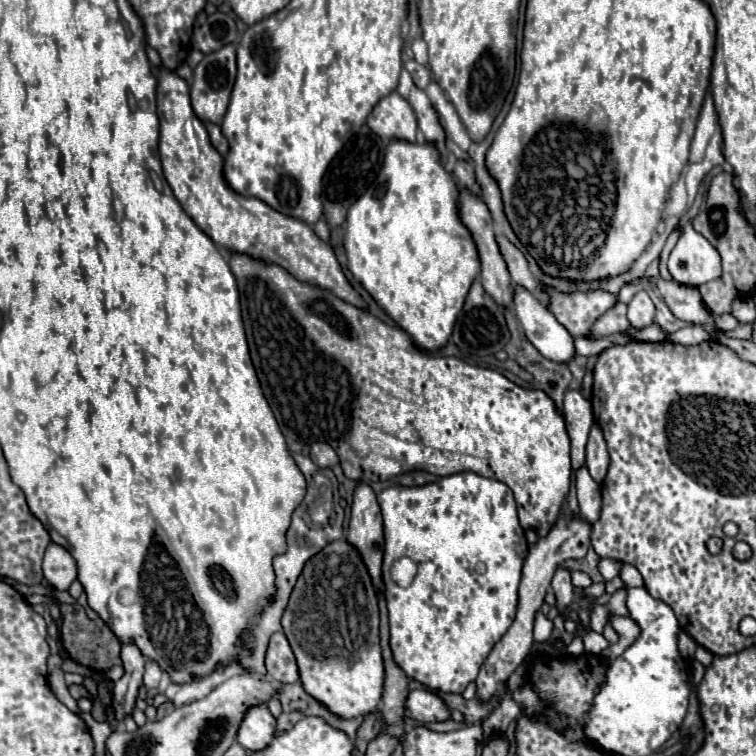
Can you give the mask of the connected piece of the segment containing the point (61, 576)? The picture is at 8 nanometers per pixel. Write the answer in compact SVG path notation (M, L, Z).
M50 543L46 549L46 555L44 555L42 571L44 571L44 579L54 589L68 591L68 587L76 579L76 561L64 547Z

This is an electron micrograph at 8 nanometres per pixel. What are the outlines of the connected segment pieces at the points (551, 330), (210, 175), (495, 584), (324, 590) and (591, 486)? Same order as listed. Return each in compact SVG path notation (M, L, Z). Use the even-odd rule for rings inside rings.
M514 285L512 309L528 337L528 341L550 361L568 363L574 355L572 335L556 321L548 307L544 307L530 291Z
M168 67L154 69L158 79L156 87L156 101L158 109L164 109L160 115L160 161L164 169L164 177L172 187L176 199L180 201L182 209L194 219L194 223L220 247L226 251L248 253L252 257L276 263L292 273L300 281L318 283L320 287L332 291L336 297L364 307L362 297L348 285L332 247L318 239L310 225L304 221L296 221L284 213L278 213L264 201L254 197L240 197L230 185L224 181L224 157L214 149L210 143L208 131L204 123L196 119L194 109L190 105L190 85L170 71ZM196 119L196 125L194 125ZM258 239L258 247L256 247Z
M472 471L440 477L422 487L394 485L376 495L384 519L384 565L382 577L390 615L390 647L394 661L414 679L432 691L464 693L486 661L492 645L508 631L516 615L518 583L526 557L526 537L518 523L516 503L508 485ZM410 557L418 565L418 575L410 587L398 587L390 579L390 567L396 559Z
M346 539L326 545L304 565L304 571L300 573L290 595L290 603L284 611L282 627L296 655L302 687L306 693L310 693L340 719L354 719L358 715L378 711L384 683L384 665L378 639L378 599L360 553L348 545Z
M582 467L576 473L576 489L578 489L580 515L584 517L584 521L594 525L600 519L600 485L594 483L586 467Z

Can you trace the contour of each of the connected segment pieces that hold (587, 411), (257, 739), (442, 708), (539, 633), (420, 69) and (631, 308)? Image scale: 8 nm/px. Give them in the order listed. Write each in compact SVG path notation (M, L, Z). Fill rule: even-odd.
M566 389L564 419L572 441L572 469L576 473L584 465L584 447L588 441L588 431L594 423L590 401L584 399L582 393L576 389Z
M252 705L244 713L244 719L236 733L238 743L250 751L260 751L272 741L274 727L276 719L272 717L268 705Z
M416 689L408 691L406 695L404 715L418 721L446 721L450 717L450 709L436 693L428 689Z
M538 613L538 615L536 615L536 623L534 623L534 641L536 641L536 643L548 641L552 629L554 629L554 623L552 623L548 617L544 617L542 613Z
M410 59L410 61L404 63L404 69L412 75L412 81L414 81L416 87L420 87L420 89L428 87L428 83L430 83L430 71L424 65L420 65L414 59Z
M646 291L636 293L636 297L628 303L628 321L634 329L646 329L654 323L656 307Z

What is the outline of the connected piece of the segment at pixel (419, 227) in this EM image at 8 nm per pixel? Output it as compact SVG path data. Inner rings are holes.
M396 139L388 143L376 183L348 209L344 249L350 273L422 351L440 351L448 343L468 289L480 273L474 241L458 219L456 195L458 187L444 171L438 149L432 143L418 145Z

